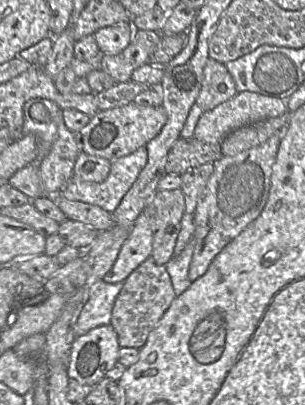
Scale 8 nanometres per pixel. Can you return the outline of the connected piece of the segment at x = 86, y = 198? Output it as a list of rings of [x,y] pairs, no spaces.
[[[142,146],[127,156],[111,161],[110,173],[105,181],[74,180],[72,176],[60,194],[69,200],[97,205],[113,213],[146,166],[147,160],[147,148]]]

